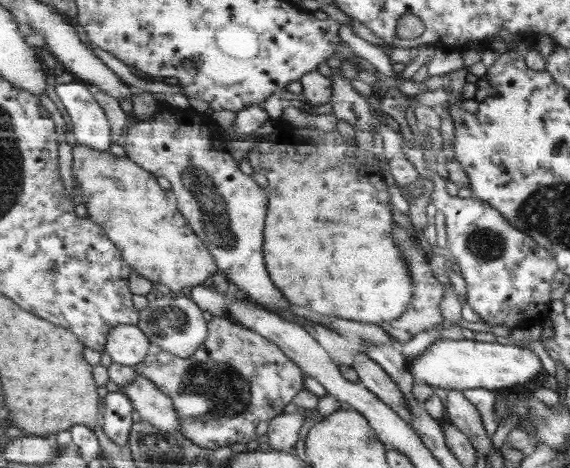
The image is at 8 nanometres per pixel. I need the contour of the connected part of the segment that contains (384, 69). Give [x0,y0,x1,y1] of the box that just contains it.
[339,25,396,78]

